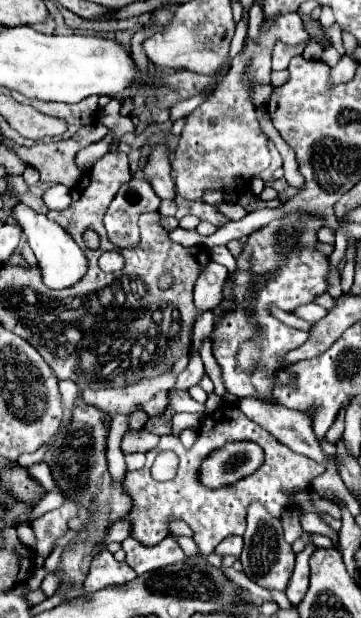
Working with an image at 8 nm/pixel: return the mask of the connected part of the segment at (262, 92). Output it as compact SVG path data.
M252 84L250 92L252 92L252 100L254 100L254 104L256 104L258 108L264 108L266 102L268 102L268 98L270 98L272 86L270 86L270 84Z

